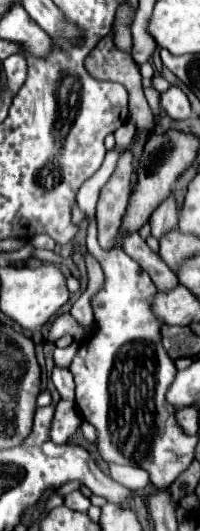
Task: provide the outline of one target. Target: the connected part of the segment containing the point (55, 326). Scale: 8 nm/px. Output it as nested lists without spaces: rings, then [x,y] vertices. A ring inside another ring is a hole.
[[[59,315],[59,317],[55,317],[51,323],[49,323],[49,331],[47,331],[47,341],[49,343],[53,343],[53,341],[57,341],[59,337],[63,337],[63,335],[73,335],[73,339],[75,341],[79,341],[81,339],[81,335],[83,337],[87,337],[89,335],[89,331],[91,329],[87,329],[87,331],[83,331],[79,325],[77,325],[77,321],[71,317],[71,315]]]

